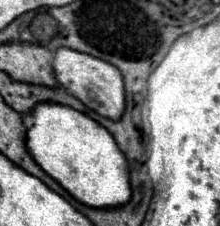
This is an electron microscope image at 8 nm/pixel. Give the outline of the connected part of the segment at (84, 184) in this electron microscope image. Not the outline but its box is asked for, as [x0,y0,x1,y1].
[26,101,130,207]

